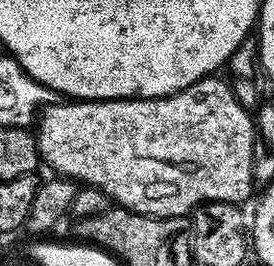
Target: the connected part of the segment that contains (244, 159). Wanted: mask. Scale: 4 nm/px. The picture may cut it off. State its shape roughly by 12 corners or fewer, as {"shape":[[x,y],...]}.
{"shape":[[221,76],[58,100],[54,175],[180,218],[245,204],[255,118]]}

